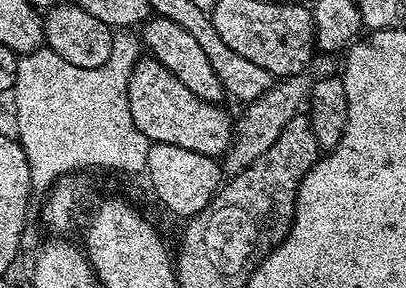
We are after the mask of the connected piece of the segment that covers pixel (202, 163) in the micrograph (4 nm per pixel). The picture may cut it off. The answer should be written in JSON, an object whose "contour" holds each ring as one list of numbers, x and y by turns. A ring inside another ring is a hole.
{"contour":[[151,143,145,178,151,182,155,195,175,215,190,217,210,207,215,194,225,179,225,172,218,158,205,153,193,153,193,149,181,149,181,145]]}

